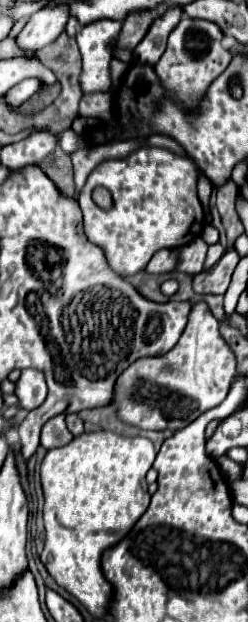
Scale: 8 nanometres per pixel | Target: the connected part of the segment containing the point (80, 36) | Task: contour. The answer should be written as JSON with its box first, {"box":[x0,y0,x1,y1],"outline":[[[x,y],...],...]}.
{"box":[77,19,121,93],"outline":[[[101,19],[89,23],[77,33],[77,45],[83,55],[83,75],[81,87],[85,93],[93,91],[109,91],[109,61],[113,57],[113,49],[117,45],[121,33],[121,23],[111,19]]]}

